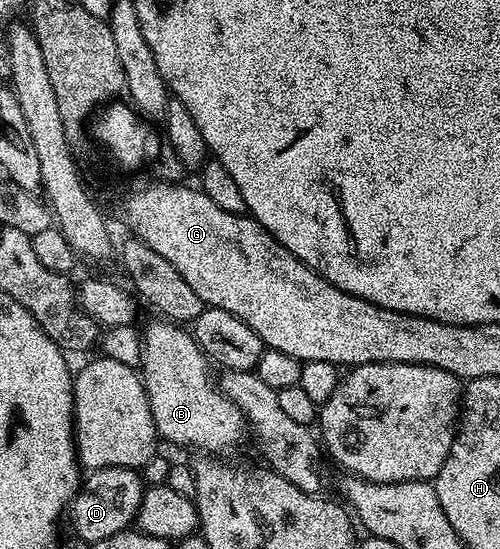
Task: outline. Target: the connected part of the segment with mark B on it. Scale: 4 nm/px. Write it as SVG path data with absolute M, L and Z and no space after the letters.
M154 319L142 326L143 363L141 376L149 399L155 431L160 438L175 445L188 445L207 455L223 455L226 449L243 441L248 432L243 412L223 396L216 378L211 378L212 366L203 348L187 333L182 324L166 319Z

